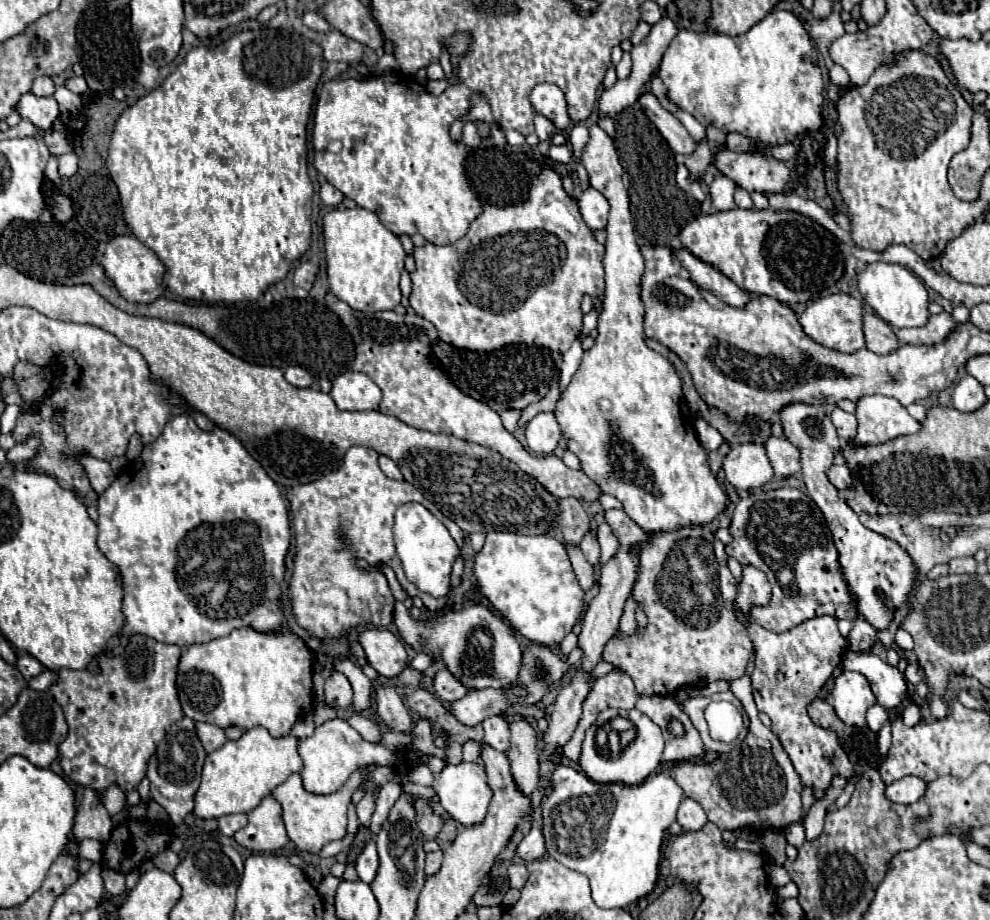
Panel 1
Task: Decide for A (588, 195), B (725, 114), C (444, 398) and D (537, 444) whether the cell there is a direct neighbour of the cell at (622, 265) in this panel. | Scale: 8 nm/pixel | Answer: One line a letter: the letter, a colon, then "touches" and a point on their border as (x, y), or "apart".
A: touches (606, 199)
B: apart
C: touches (591, 479)
D: touches (559, 425)

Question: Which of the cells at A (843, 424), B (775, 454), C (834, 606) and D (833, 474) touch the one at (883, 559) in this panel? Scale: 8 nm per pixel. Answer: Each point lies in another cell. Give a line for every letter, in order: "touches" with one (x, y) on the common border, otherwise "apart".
A: touches (835, 430)
B: touches (798, 453)
C: touches (836, 549)
D: touches (829, 479)

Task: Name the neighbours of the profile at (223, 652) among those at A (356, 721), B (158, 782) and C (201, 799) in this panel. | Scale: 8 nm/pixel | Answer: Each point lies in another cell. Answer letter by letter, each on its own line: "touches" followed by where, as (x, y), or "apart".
A: apart
B: touches (190, 718)
C: touches (267, 730)

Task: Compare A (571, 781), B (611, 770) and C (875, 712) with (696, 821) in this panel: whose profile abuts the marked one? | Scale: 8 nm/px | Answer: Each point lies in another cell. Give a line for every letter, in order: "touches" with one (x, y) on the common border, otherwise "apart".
A: touches (677, 808)
B: apart
C: apart

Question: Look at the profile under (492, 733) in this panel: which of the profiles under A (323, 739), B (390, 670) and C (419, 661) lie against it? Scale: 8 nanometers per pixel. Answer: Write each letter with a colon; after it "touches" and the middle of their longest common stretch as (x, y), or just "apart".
A: apart
B: apart
C: apart

